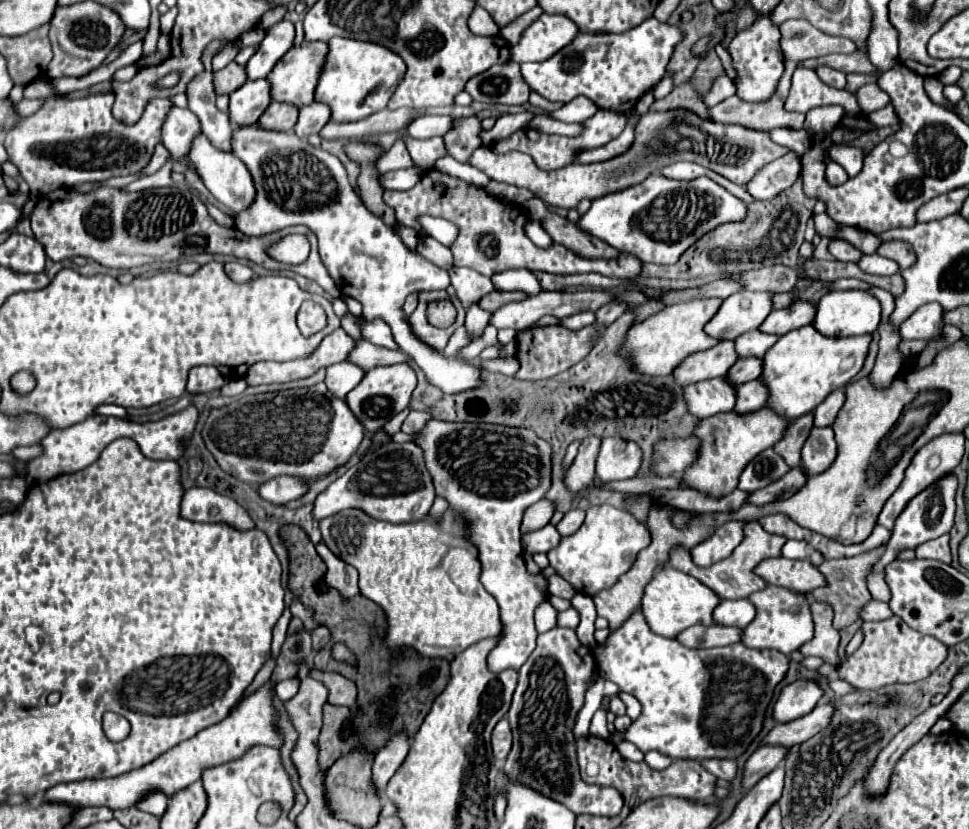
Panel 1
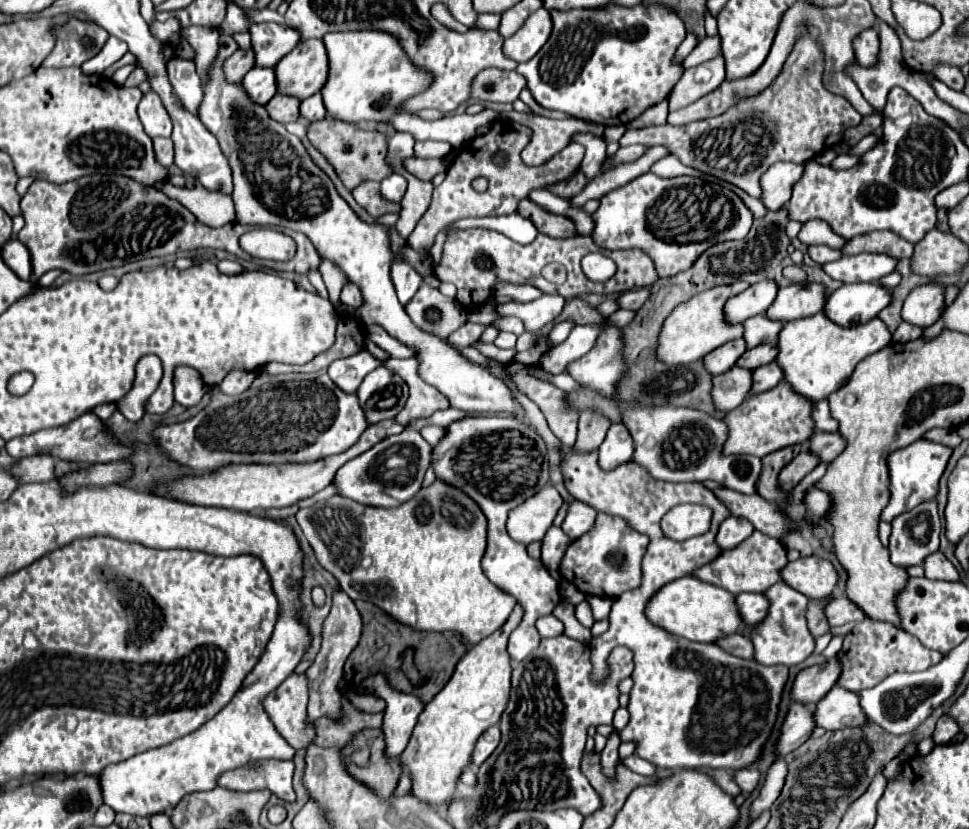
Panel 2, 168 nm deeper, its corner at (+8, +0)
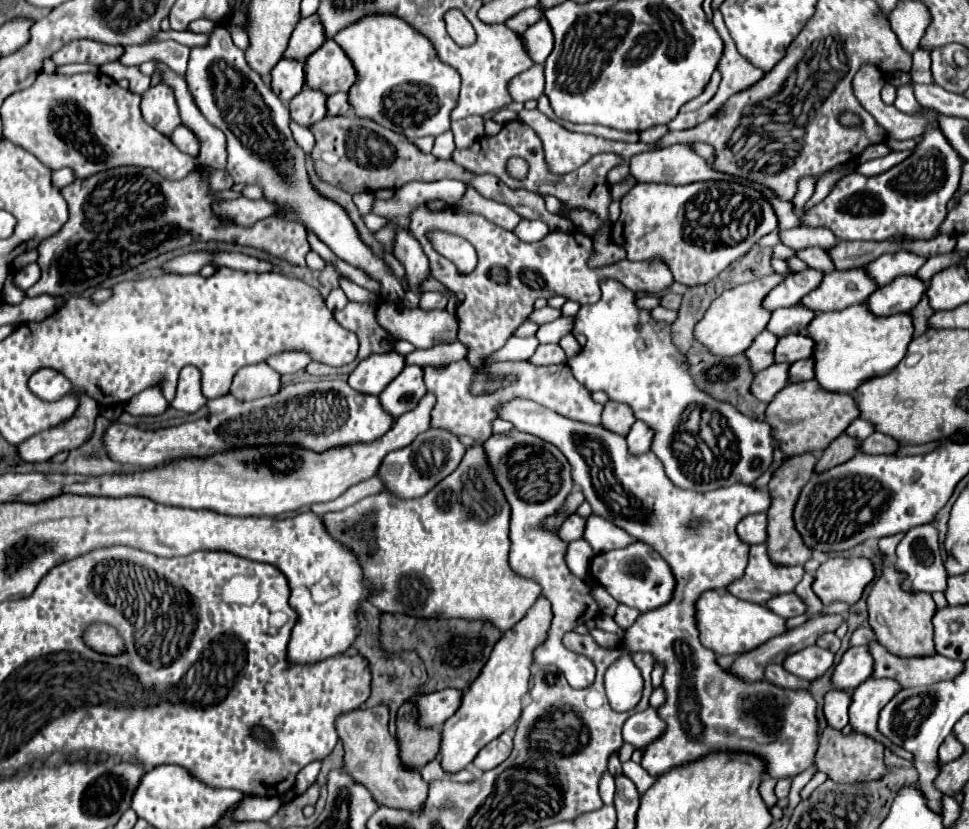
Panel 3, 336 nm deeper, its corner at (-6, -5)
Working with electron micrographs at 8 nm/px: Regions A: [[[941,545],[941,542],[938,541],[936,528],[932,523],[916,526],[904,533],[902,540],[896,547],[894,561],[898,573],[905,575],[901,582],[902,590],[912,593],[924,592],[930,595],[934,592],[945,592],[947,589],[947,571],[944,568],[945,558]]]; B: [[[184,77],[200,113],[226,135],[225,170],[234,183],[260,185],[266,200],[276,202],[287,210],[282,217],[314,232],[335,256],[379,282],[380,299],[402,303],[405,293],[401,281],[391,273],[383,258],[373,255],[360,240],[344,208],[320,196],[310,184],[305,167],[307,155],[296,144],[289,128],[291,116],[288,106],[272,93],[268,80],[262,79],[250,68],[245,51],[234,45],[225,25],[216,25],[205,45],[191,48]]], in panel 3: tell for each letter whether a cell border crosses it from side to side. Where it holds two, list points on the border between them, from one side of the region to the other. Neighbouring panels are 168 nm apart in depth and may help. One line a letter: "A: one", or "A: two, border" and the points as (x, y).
A: one
B: one

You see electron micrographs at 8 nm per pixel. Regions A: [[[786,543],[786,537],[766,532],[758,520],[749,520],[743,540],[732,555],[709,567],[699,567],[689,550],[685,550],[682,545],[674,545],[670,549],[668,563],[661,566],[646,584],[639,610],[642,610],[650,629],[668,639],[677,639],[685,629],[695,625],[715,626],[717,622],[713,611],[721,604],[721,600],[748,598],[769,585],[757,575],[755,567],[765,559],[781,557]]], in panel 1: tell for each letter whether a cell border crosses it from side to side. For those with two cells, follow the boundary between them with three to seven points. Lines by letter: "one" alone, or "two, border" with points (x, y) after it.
A: two, border (667, 564), (694, 576), (711, 588), (721, 599)

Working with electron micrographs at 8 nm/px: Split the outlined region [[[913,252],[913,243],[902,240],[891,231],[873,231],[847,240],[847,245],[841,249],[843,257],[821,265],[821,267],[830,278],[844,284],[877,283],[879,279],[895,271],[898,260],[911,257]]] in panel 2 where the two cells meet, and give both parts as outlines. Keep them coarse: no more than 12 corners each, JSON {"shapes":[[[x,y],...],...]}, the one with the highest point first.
{"shapes":[[[887,230],[847,240],[841,253],[909,258],[913,243]],[[859,253],[821,265],[844,284],[871,282],[895,271],[898,260]]]}

